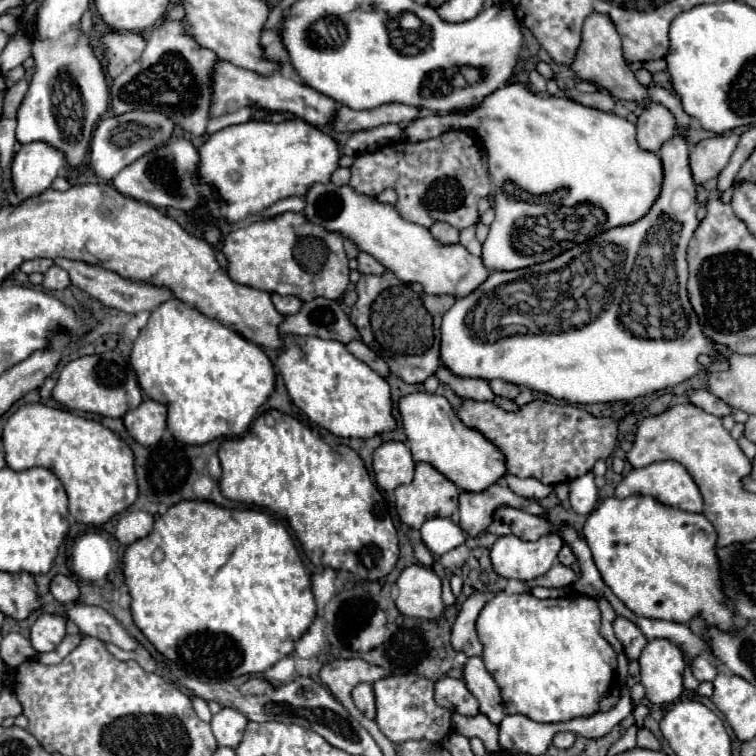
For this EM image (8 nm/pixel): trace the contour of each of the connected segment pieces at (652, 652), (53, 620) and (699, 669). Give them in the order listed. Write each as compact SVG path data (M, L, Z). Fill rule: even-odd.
M665 638L649 640L639 656L641 684L651 704L669 704L683 694L685 660L681 650Z
M41 614L31 626L31 644L37 652L51 652L65 638L65 618Z
M701 654L701 656L697 656L695 660L693 660L693 664L691 664L691 670L693 670L693 676L699 680L699 682L705 682L705 680L715 680L715 676L717 676L717 668L715 668L715 664L711 662L711 658L707 656L707 654Z

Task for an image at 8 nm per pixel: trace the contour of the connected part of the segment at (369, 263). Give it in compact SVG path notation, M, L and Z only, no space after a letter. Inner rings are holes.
M359 252L357 256L357 262L359 262L359 272L361 274L375 274L375 276L381 276L385 272L385 266L379 264L371 254L367 252Z

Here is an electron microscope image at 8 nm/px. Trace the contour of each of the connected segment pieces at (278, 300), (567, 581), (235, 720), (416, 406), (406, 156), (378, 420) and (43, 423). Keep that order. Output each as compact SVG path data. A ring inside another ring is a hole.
M271 294L273 298L273 304L275 308L285 314L285 316L291 316L295 312L299 312L299 308L303 306L303 300L299 300L297 296L279 296L279 294Z
M555 562L547 574L543 574L543 576L527 582L527 588L533 588L533 586L565 588L565 586L571 586L575 580L577 580L577 574L569 566L563 566L561 562Z
M223 708L211 720L211 728L217 744L229 748L237 748L241 744L247 724L249 720L241 712L235 712L235 708Z
M427 392L407 394L399 402L399 412L403 418L403 432L409 440L415 462L433 464L459 490L483 492L487 484L497 484L507 474L503 452L499 452L499 448L495 448L495 444L491 444L491 440L487 440L481 432L467 428L467 424L463 424L453 412L445 396Z
M445 132L437 138L425 140L425 142L399 142L399 144L391 144L391 146L383 146L375 152L363 152L355 158L353 166L351 166L351 182L349 186L355 188L355 192L363 194L363 196L377 196L381 194L385 188L393 188L397 192L397 212L403 216L403 220L409 220L413 224L431 228L431 224L435 222L449 222L451 226L455 226L457 230L463 230L475 222L479 222L479 214L477 214L477 204L481 198L489 198L491 196L491 180L485 168L485 158L481 154L479 144L475 142L473 136L465 134L465 132ZM419 154L429 154L425 160Z
M285 336L285 350L279 354L277 368L283 374L287 392L297 408L301 408L311 422L327 428L331 434L341 438L373 438L375 434L397 430L397 420L393 416L391 386L367 364L351 356L345 344L337 340L323 340L315 336Z
M39 402L23 404L9 416L1 440L9 468L27 470L43 466L63 482L69 496L69 514L77 522L101 526L127 510L137 498L131 448L97 420Z

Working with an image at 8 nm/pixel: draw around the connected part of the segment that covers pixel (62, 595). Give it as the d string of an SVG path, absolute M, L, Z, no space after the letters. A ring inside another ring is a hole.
M57 574L51 580L51 594L57 602L61 604L69 604L69 602L77 602L79 600L79 584L75 578L71 576L63 576Z

